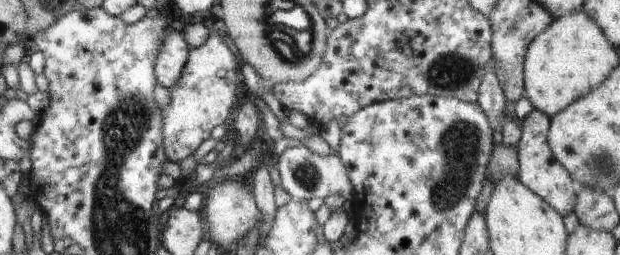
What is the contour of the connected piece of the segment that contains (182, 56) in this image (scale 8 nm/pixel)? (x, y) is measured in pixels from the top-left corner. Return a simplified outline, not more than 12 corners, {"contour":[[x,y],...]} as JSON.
{"contour":[[173,23],[156,62],[157,82],[171,90],[190,54]]}

